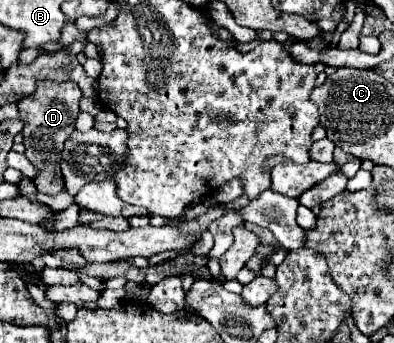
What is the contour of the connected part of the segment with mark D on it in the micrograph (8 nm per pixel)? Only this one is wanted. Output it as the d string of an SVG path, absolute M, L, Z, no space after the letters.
M45 81L37 85L35 93L21 101L19 113L23 121L23 145L25 145L25 157L33 163L33 167L39 171L33 179L39 193L45 195L59 195L65 191L65 181L61 173L61 151L63 143L71 137L75 131L75 119L79 115L79 99L81 89L73 81L65 83L53 83Z

